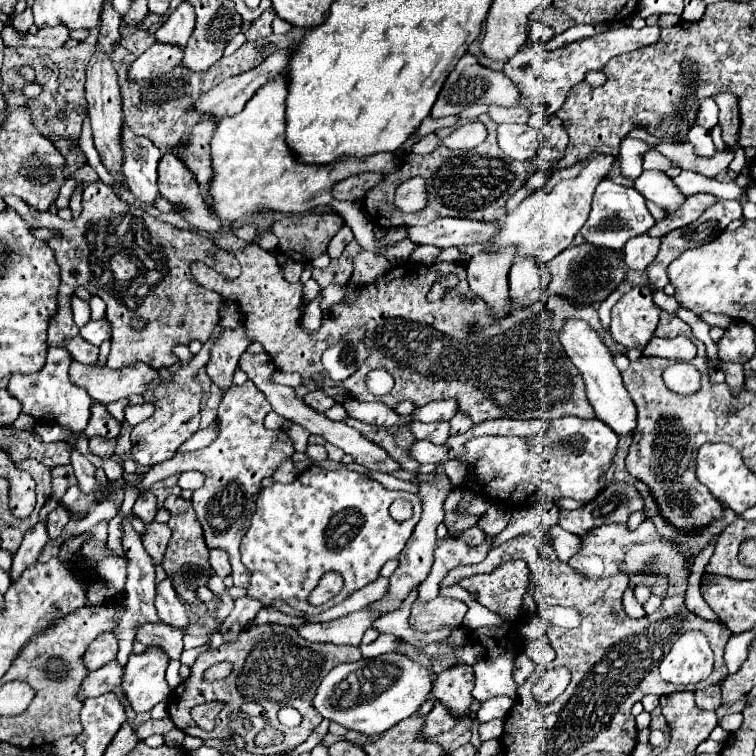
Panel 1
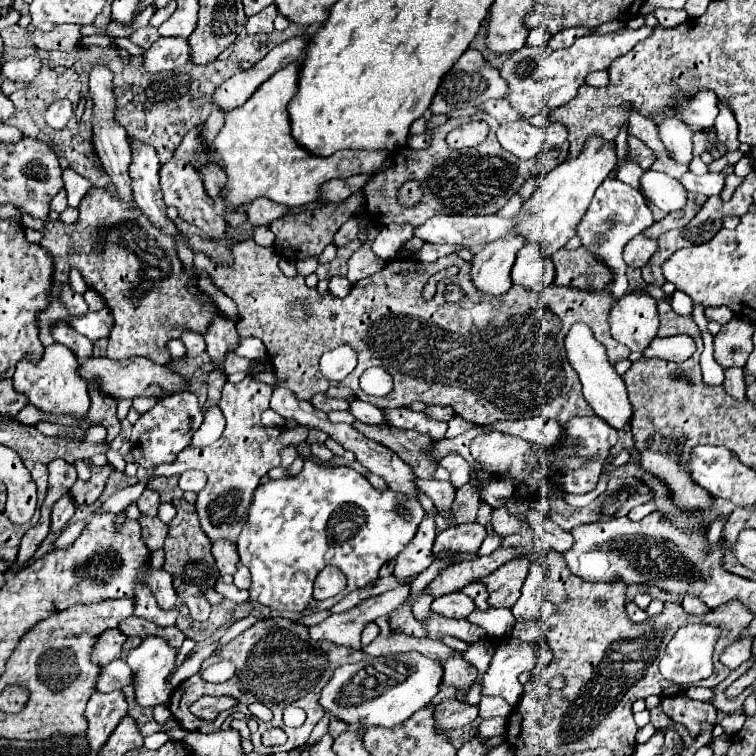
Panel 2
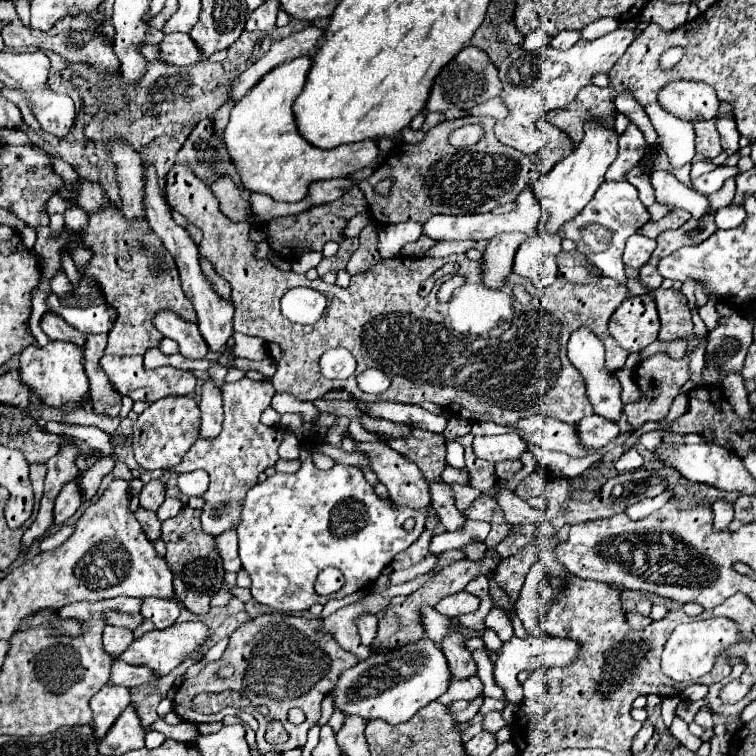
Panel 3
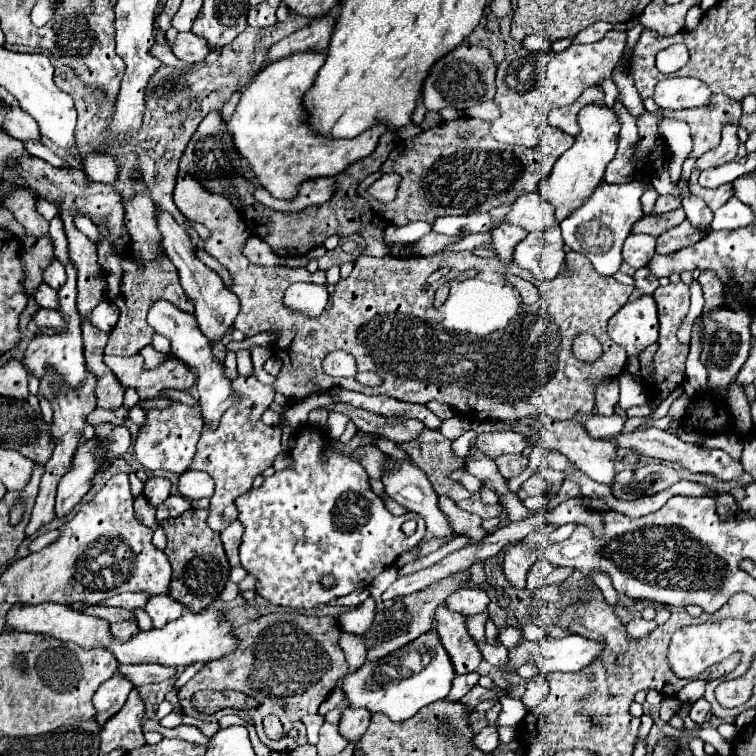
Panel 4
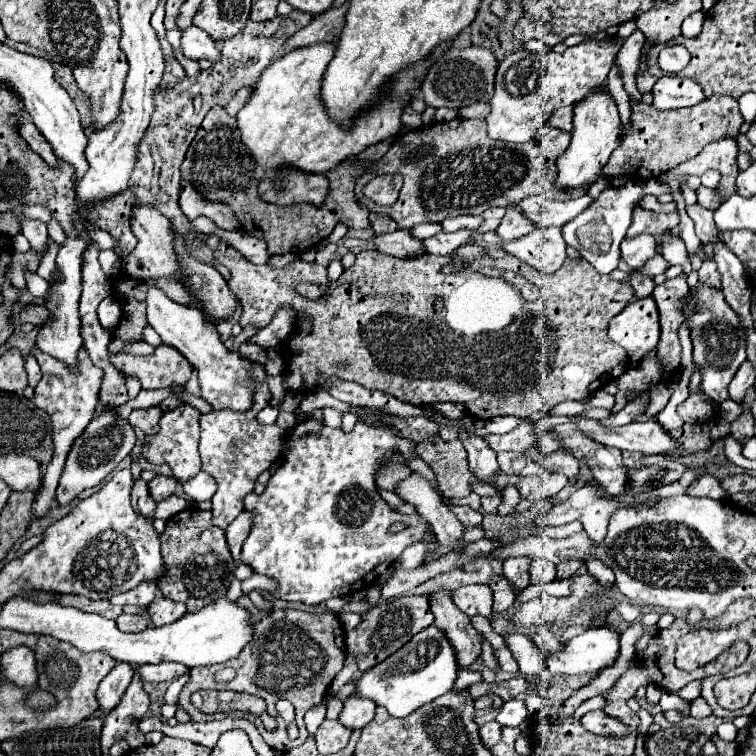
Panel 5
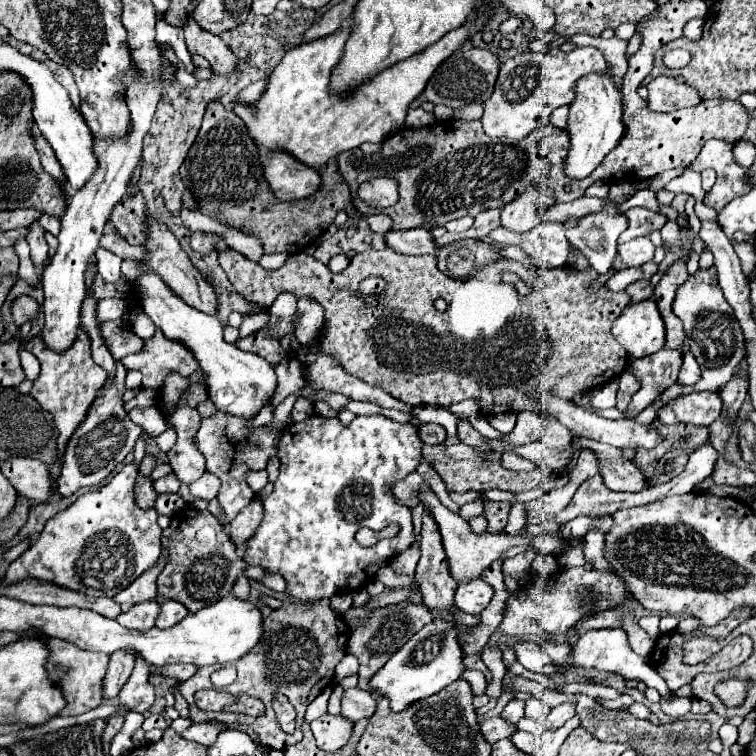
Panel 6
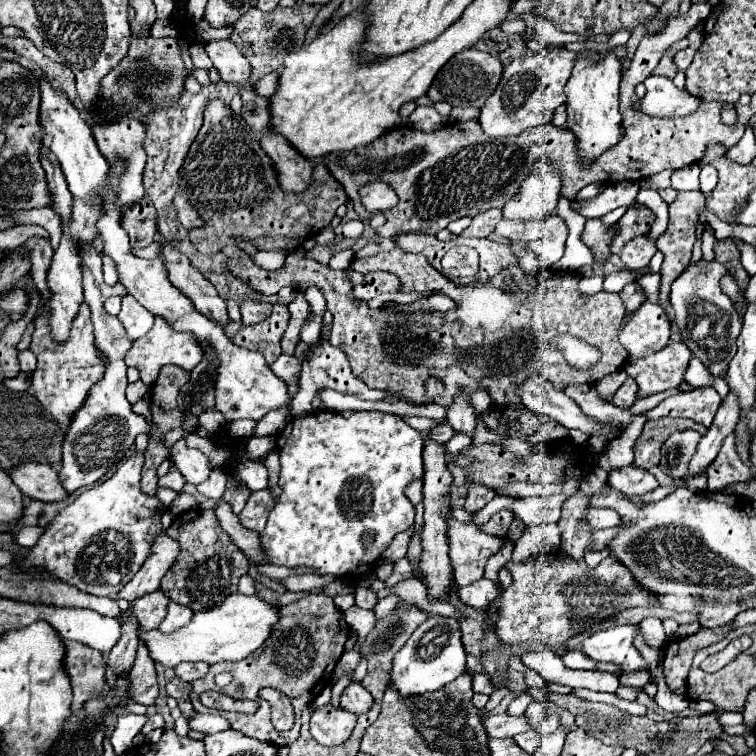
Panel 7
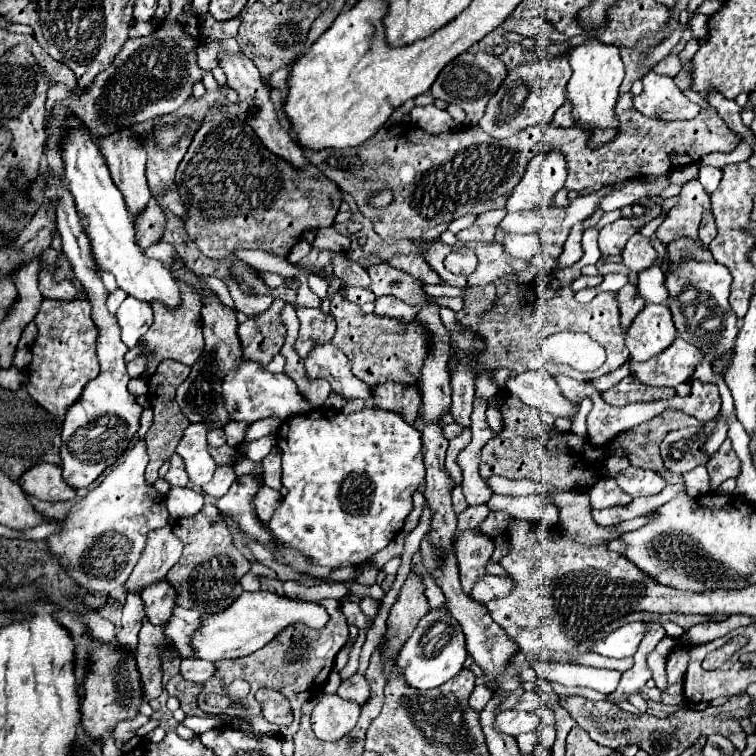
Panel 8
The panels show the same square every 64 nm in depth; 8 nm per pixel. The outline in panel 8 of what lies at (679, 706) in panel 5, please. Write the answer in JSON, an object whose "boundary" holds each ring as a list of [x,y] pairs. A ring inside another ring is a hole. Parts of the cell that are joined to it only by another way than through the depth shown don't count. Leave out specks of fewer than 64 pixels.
{"boundary":[[[632,622],[624,624],[622,628],[606,634],[606,638],[594,640],[590,646],[590,652],[596,652],[600,656],[608,658],[628,658],[636,654],[636,648],[640,640],[646,634],[646,624],[644,622]]]}

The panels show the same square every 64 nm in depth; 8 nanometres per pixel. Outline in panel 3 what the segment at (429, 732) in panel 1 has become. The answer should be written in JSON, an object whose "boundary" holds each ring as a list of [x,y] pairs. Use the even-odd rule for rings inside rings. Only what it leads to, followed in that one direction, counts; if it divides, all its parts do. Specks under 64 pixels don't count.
{"boundary":[[[484,696],[472,700],[472,702],[456,700],[456,702],[448,704],[446,708],[448,708],[448,712],[452,714],[452,718],[454,718],[456,724],[464,724],[464,722],[470,722],[470,720],[478,714],[478,710],[480,710],[480,706],[482,706],[482,700],[484,700]]]}

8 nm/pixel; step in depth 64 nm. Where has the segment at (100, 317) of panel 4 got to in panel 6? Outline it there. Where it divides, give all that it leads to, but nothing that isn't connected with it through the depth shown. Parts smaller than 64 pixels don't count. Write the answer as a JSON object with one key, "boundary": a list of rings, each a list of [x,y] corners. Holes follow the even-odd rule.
{"boundary":[[[108,298],[100,300],[98,304],[98,318],[100,322],[110,322],[110,320],[120,320],[126,310],[126,304],[122,298]]]}

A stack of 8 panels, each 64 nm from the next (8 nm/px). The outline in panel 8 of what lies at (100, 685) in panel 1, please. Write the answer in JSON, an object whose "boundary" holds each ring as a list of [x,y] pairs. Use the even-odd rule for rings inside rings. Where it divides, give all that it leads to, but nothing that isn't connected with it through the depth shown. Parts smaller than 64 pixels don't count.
{"boundary":[[[186,658],[180,662],[180,674],[192,682],[206,682],[214,676],[214,664],[208,664],[204,660],[188,660]]]}

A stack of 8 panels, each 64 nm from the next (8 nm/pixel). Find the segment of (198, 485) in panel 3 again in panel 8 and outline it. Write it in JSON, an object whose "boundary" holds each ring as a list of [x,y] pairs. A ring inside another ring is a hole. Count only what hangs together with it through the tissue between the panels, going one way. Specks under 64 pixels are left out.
{"boundary":[[[226,464],[226,466],[218,466],[216,472],[214,472],[214,478],[202,486],[202,492],[212,496],[212,498],[222,498],[228,488],[232,486],[232,482],[236,480],[236,474],[234,474],[234,468],[232,464]]]}

